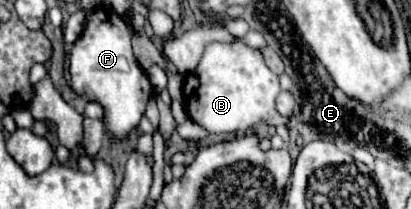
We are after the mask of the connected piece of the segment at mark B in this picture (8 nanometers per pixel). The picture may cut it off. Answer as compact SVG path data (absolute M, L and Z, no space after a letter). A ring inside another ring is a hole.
M235 39L231 43L215 41L211 45L207 45L197 69L185 77L183 101L185 101L189 117L195 123L199 123L201 127L205 127L207 133L223 133L223 135L227 135L227 133L249 133L259 123L267 123L273 127L289 123L289 117L283 117L275 109L275 99L277 99L279 91L281 91L279 77L265 65L259 49L247 47L241 39Z

